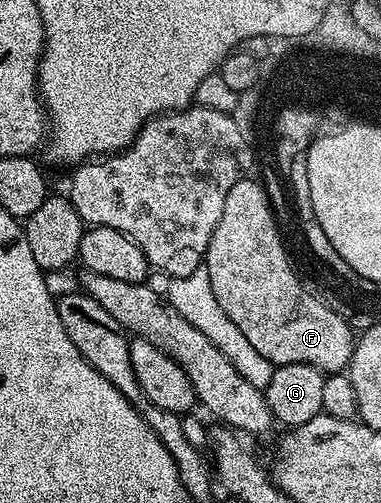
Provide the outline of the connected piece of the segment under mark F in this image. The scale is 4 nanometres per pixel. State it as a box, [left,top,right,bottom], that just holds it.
[205,176,357,374]

